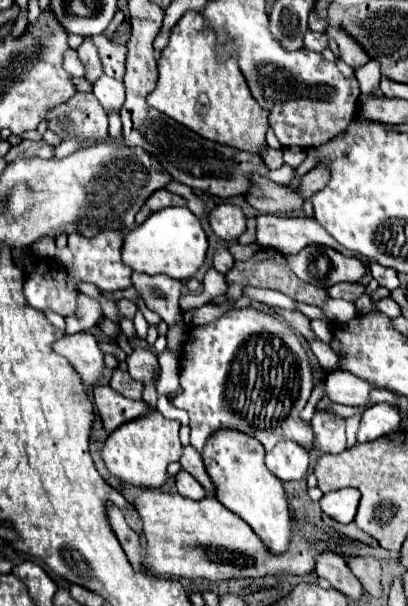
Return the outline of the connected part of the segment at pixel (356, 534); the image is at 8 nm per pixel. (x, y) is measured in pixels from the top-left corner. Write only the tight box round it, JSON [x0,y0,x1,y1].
[322,514,379,547]

